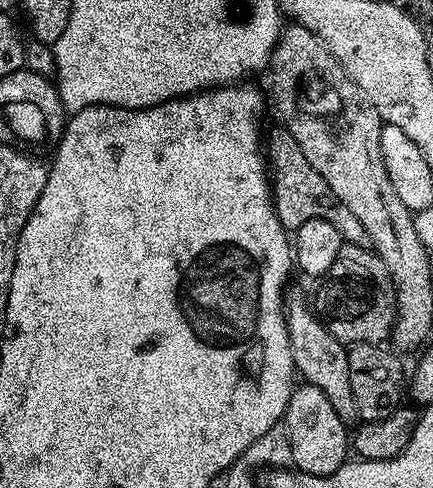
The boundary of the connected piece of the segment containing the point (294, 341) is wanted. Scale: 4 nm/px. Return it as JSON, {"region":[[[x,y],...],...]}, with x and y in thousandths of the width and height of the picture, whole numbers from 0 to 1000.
{"region":[[[684,611],[663,621],[656,637],[661,672],[670,689],[670,721],[674,723],[674,746],[686,768],[693,766],[704,785],[716,791],[732,791],[762,820],[771,844],[799,869],[813,869],[831,855],[827,836],[818,828],[818,801],[808,795],[808,746],[804,744],[804,721],[797,703],[778,697],[753,670],[737,650],[700,619]]]}

